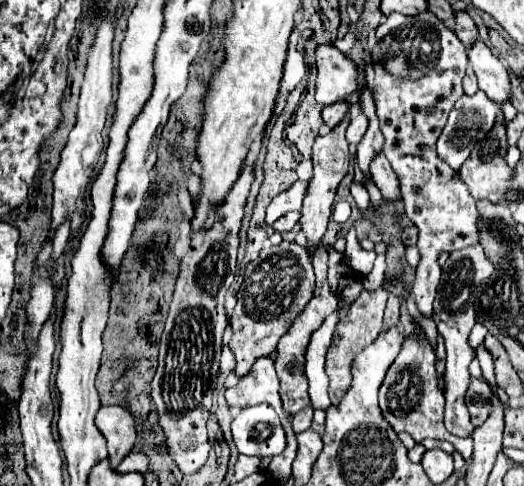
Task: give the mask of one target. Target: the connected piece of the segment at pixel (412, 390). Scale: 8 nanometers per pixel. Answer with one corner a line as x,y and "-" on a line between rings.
404,335
402,349
394,363
390,365
386,379
380,387
380,409
386,417
386,421
394,427
396,433
410,433
416,443
422,443
428,437
434,439
444,439
458,449
466,463
470,463
472,455
472,439
462,439
454,437
452,433
446,431
442,417
444,417
444,391
438,387
438,377
436,377
436,357
434,349
428,341
428,337
422,335

